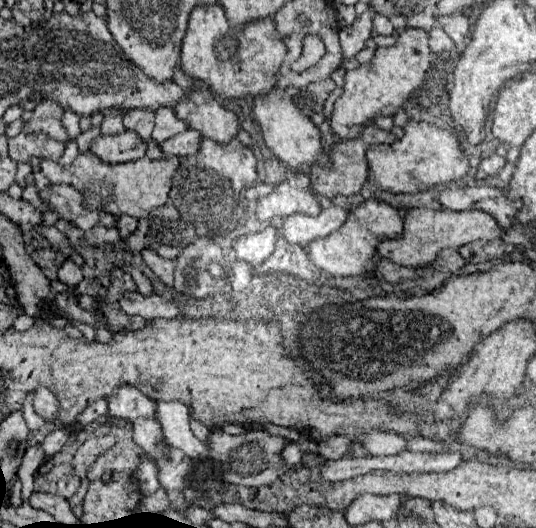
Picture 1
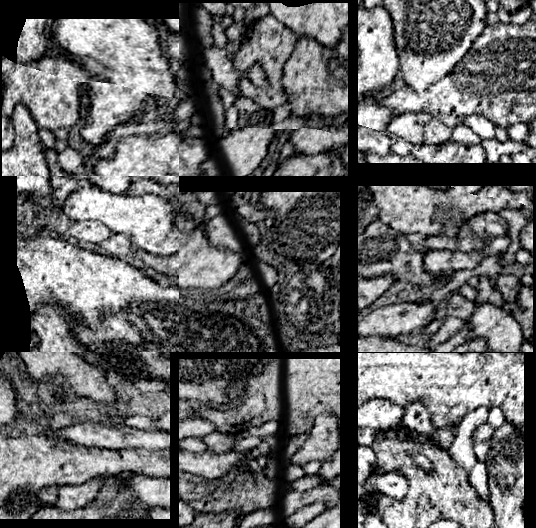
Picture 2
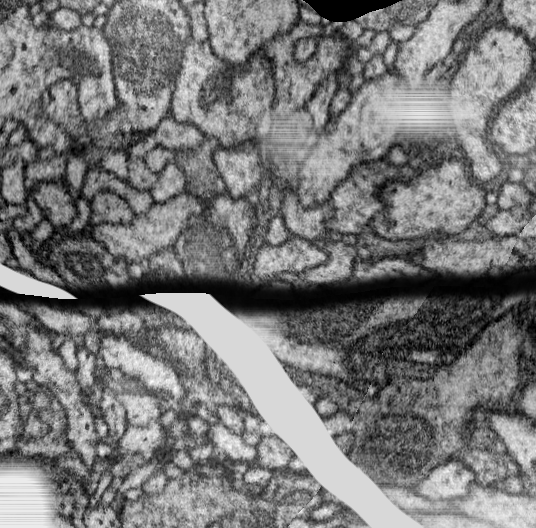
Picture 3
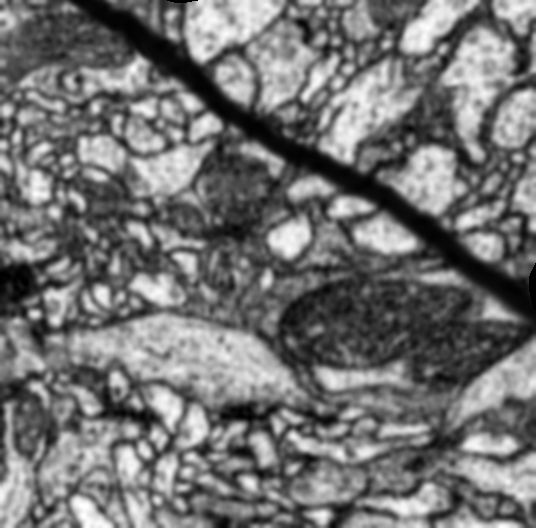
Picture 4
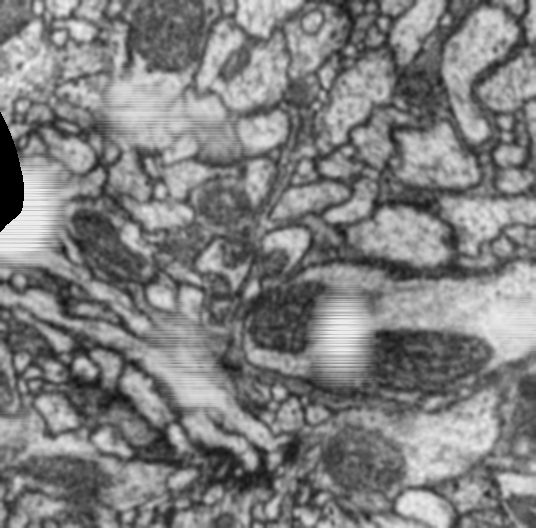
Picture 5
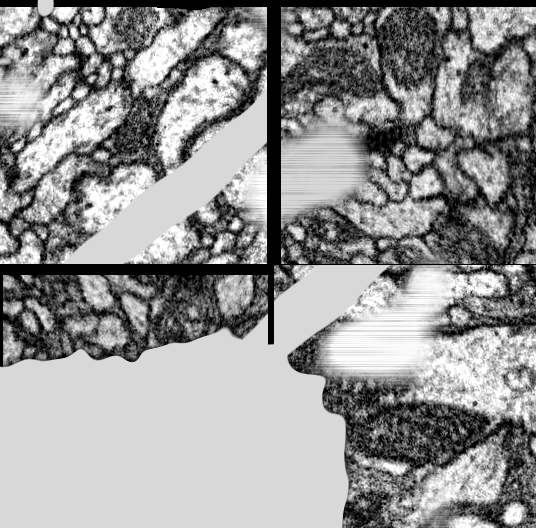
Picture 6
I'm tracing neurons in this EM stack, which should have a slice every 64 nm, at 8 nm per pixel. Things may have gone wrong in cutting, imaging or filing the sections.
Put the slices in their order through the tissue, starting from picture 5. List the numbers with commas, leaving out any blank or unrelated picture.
5, 3, 6, 4, 2, 1

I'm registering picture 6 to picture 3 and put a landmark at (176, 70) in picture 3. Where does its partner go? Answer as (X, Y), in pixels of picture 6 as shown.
(437, 67)

